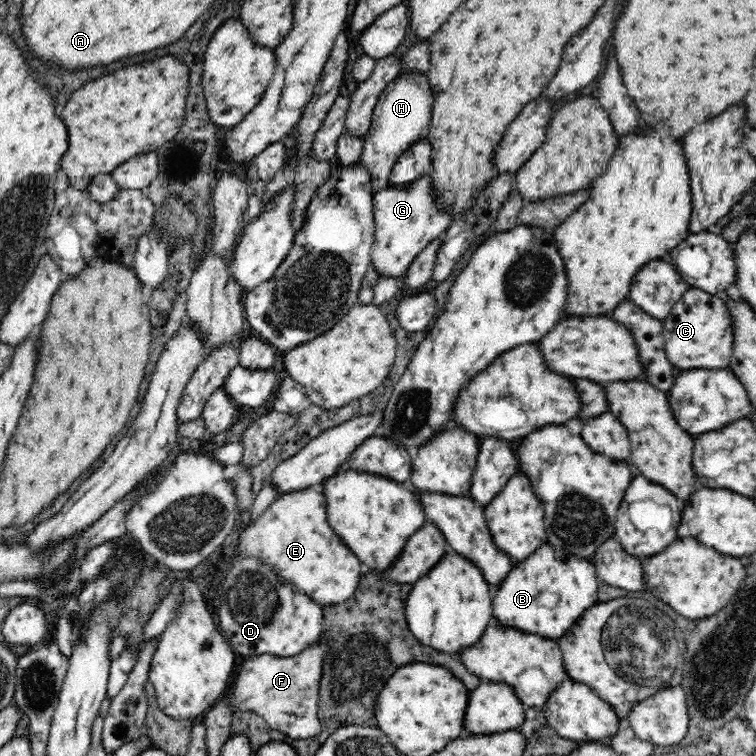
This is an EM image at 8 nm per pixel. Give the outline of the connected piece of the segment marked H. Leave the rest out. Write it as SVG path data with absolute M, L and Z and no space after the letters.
M400 72L384 88L374 107L370 128L363 138L363 151L359 160L370 174L372 193L376 194L387 188L389 174L398 156L408 150L414 142L427 136L432 120L432 104L434 104L434 94L430 88L427 73Z

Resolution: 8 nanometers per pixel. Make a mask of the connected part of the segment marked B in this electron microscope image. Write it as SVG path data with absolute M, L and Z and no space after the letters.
M548 542L538 546L534 554L527 556L523 561L516 562L508 575L502 586L492 593L493 617L505 628L514 628L528 634L537 634L542 638L557 640L574 626L588 608L598 602L597 592L601 582L595 575L594 563L576 554L566 554L565 550L560 550Z

